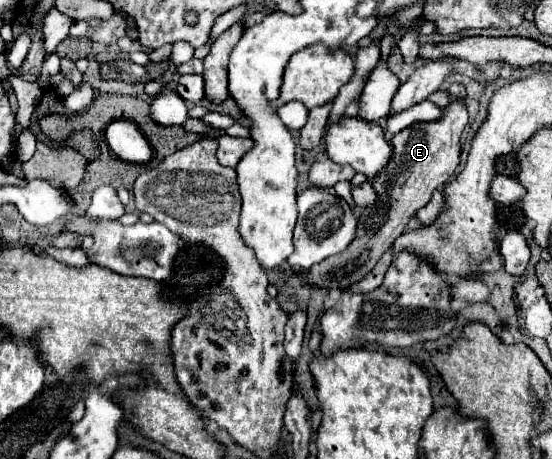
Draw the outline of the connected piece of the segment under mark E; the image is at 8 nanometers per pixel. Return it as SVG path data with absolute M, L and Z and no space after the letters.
M452 83L448 95L450 105L442 107L444 117L440 117L440 121L416 123L392 137L392 165L388 165L388 169L372 181L376 193L388 201L380 203L380 207L364 209L360 213L354 241L348 245L348 249L344 249L344 253L338 253L336 257L326 257L310 269L308 279L312 285L326 289L346 289L354 281L360 281L376 265L376 261L392 247L396 237L404 233L414 211L418 211L430 199L434 189L442 189L446 181L452 177L460 163L460 137L468 123L468 111L466 89L462 83Z

